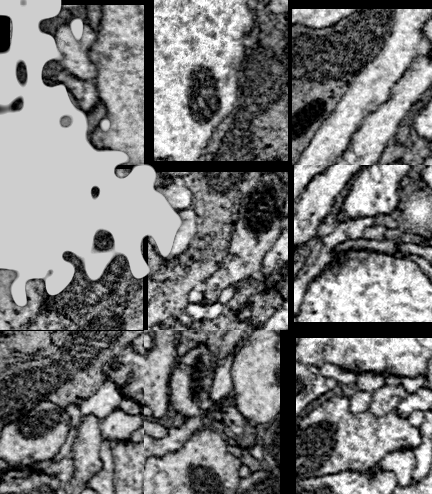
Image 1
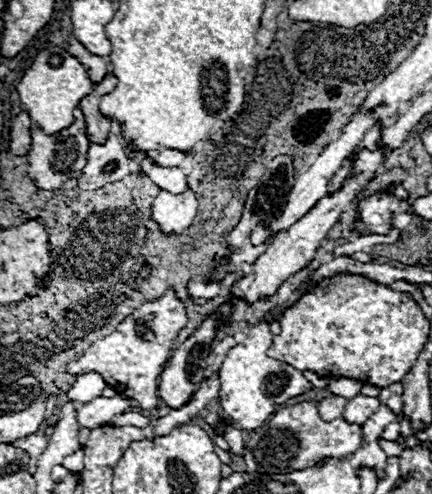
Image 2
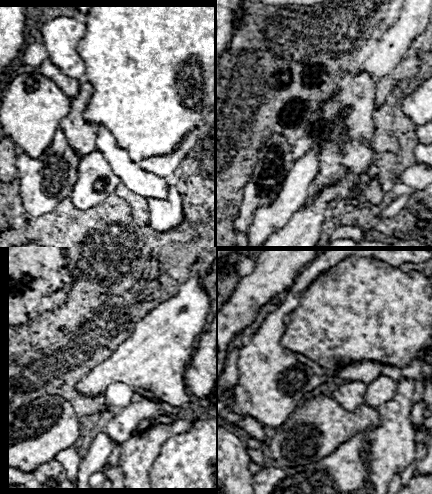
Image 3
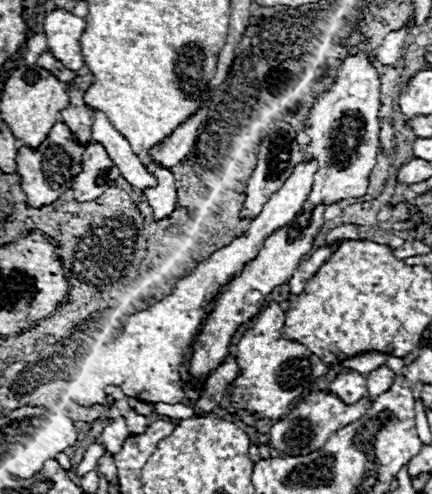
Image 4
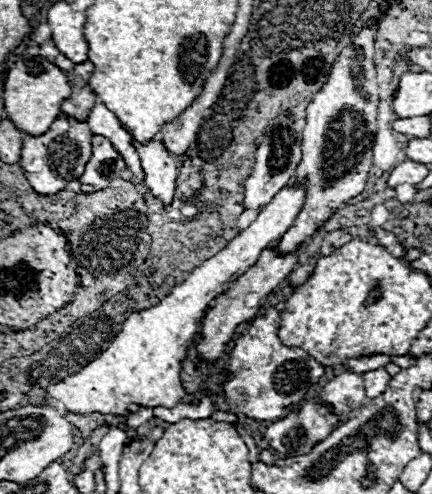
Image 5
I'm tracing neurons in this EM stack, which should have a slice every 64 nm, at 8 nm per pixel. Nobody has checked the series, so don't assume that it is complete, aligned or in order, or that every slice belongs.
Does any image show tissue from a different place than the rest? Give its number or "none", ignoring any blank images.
none

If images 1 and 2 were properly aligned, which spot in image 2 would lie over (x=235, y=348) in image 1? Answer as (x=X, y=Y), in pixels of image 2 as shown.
(x=230, y=352)

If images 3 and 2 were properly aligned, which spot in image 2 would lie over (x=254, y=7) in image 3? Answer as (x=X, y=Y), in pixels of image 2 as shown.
(x=283, y=15)

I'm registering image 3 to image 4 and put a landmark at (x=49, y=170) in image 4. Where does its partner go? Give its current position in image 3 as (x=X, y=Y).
(x=50, y=173)

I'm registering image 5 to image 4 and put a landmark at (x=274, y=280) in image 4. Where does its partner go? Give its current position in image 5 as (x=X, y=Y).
(x=271, y=284)

